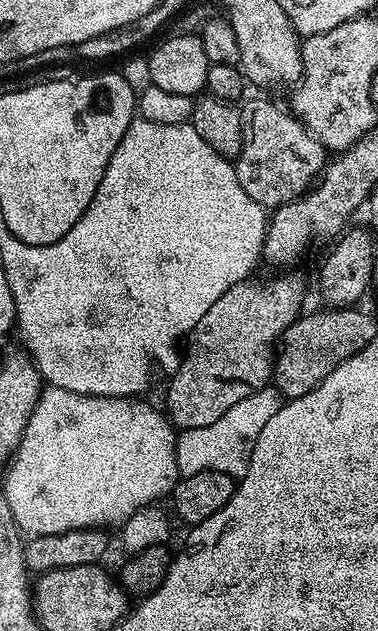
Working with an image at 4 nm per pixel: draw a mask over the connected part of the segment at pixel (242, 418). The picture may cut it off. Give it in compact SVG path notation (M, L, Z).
M267 387L256 391L253 397L240 399L240 403L228 407L216 423L199 429L184 429L178 433L176 443L176 467L182 477L200 475L200 471L224 471L224 475L240 479L248 471L256 439L264 431L264 423L280 411L284 398L277 389Z

